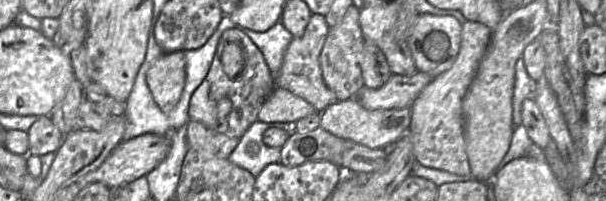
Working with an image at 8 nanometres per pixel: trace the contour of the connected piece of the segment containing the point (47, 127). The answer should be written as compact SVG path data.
M43 115L28 130L29 154L42 156L57 152L65 135L53 123L50 115Z

